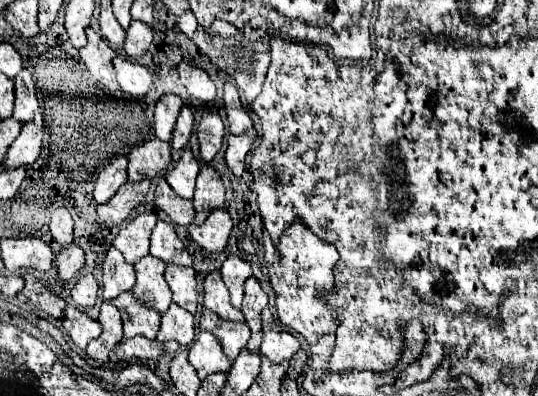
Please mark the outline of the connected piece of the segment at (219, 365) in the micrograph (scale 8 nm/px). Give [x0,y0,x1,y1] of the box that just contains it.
[188,330,234,380]

